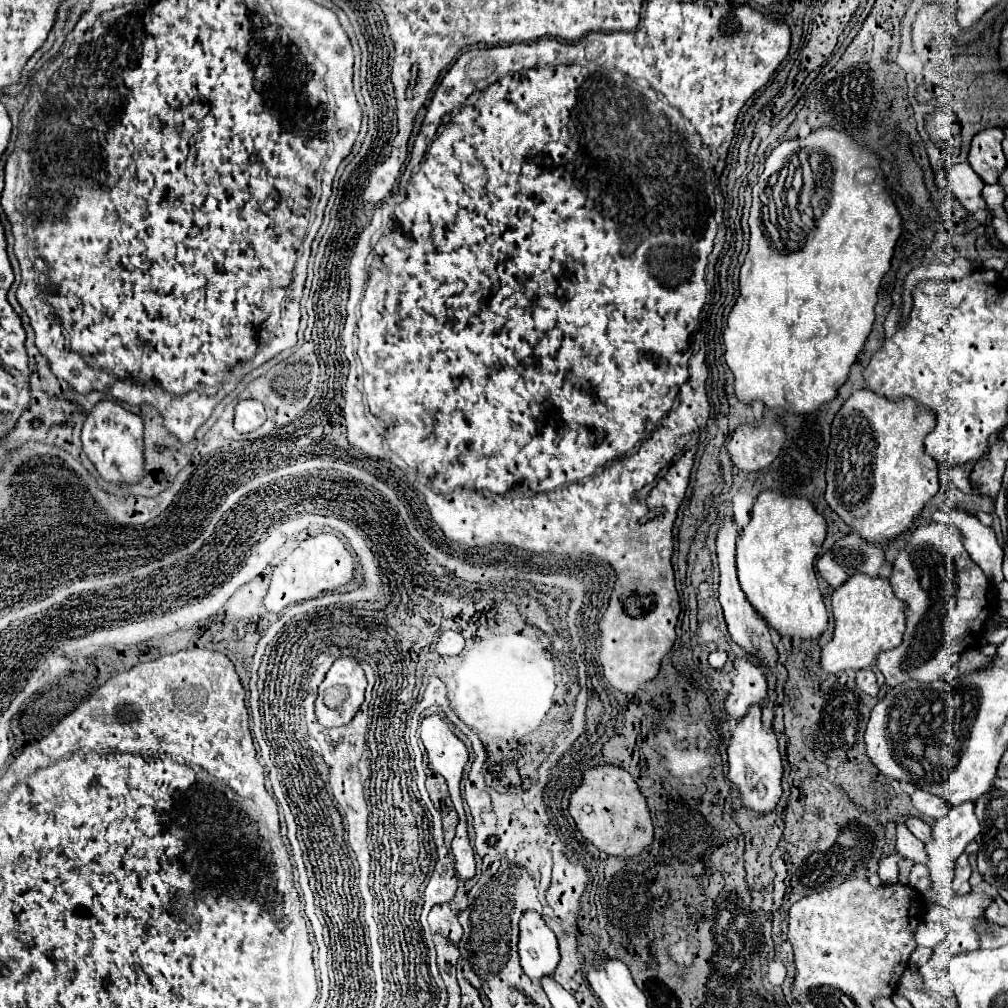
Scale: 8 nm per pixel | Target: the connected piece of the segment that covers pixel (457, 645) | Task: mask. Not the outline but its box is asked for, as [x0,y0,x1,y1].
[437,631,463,655]

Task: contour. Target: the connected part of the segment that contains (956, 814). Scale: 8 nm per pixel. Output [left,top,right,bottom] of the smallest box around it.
[925,801,981,905]

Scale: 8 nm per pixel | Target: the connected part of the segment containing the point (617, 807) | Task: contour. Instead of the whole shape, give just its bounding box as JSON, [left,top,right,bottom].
[569,765,653,857]

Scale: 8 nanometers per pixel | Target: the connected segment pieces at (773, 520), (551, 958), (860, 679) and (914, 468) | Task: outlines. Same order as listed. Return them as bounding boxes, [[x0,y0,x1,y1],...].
[[737,491,829,639],[517,911,559,981],[855,669,879,697],[825,389,939,543]]

